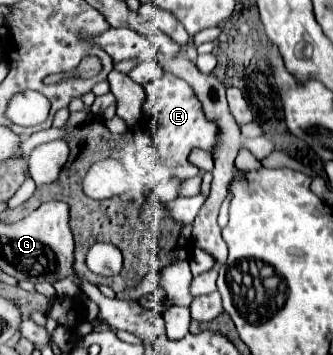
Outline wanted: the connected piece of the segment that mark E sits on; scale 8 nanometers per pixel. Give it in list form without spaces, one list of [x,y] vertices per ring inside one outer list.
[[[165,73],[163,79],[147,83],[145,93],[147,93],[147,99],[145,99],[143,111],[145,111],[145,115],[155,119],[153,135],[155,135],[161,163],[169,169],[169,173],[173,177],[195,177],[197,167],[193,167],[187,161],[187,155],[193,147],[211,151],[215,145],[215,137],[217,137],[217,125],[205,119],[203,111],[201,111],[201,103],[193,95],[193,89],[175,75]]]

